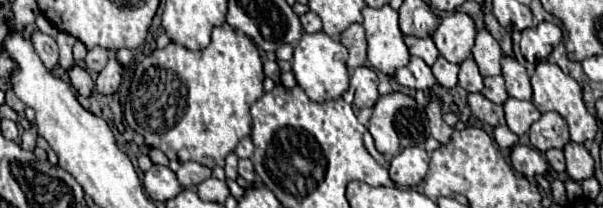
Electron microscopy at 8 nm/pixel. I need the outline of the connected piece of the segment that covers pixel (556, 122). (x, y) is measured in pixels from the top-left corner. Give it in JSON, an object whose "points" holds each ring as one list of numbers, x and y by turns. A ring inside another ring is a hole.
{"points":[[551,111,551,113,543,113,539,121,535,121,529,129,529,139,531,145,537,147,541,153,545,153,551,147,563,149,569,143,569,129,565,119]]}

